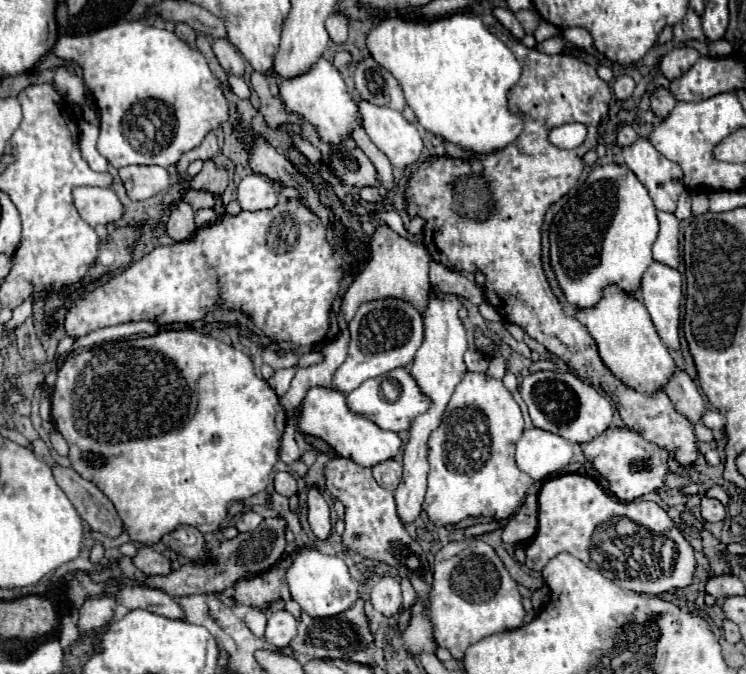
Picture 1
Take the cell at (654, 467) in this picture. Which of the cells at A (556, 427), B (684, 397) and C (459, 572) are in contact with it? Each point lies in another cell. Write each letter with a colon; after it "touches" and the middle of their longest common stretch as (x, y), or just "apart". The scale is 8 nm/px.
A: touches (596, 437)
B: apart
C: apart

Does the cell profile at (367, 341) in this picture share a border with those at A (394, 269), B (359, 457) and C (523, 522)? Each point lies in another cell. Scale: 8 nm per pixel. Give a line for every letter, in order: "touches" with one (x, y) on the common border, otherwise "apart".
A: touches (384, 299)
B: touches (337, 390)
C: apart

